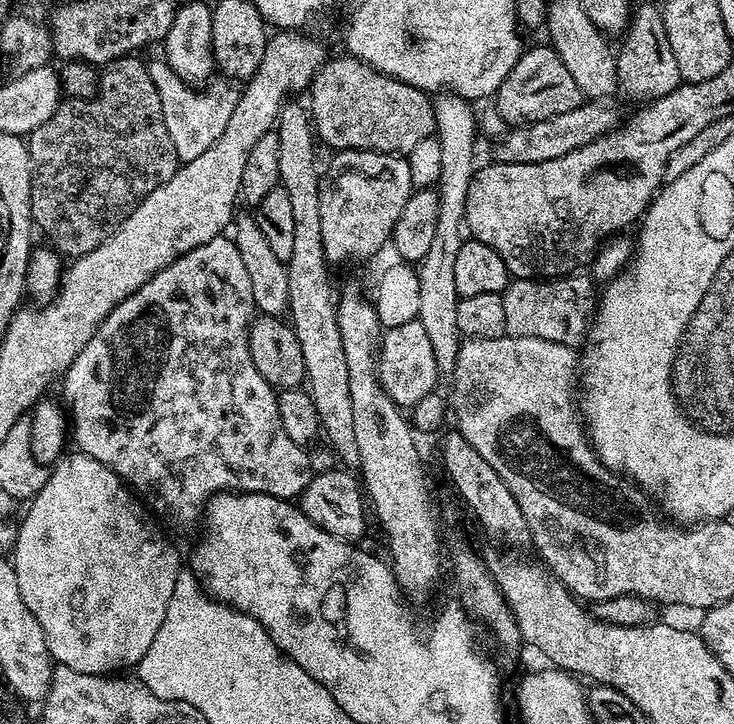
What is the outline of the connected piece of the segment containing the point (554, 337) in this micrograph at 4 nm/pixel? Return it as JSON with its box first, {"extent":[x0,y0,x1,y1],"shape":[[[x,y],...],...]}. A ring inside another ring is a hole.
{"extent":[502,272,598,347],"shape":[[[584,272],[549,280],[513,279],[502,293],[506,332],[510,337],[543,338],[562,345],[579,347],[587,337],[590,319],[598,304],[595,279]]]}

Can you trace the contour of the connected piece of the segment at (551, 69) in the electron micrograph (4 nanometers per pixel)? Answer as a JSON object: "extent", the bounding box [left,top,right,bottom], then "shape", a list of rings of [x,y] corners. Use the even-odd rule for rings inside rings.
{"extent":[494,46,582,126],"shape":[[[551,46],[521,51],[514,70],[510,70],[494,97],[495,108],[508,126],[554,118],[554,114],[566,114],[566,110],[574,110],[581,102],[582,93],[578,82],[574,82],[570,70],[566,70],[562,58],[558,58]]]}

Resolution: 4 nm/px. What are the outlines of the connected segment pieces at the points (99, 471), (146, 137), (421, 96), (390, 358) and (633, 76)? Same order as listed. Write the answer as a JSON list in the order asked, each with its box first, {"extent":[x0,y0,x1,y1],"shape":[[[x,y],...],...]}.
[{"extent":[10,450,182,676],"shape":[[[79,450],[70,452],[55,461],[54,467],[49,471],[48,481],[27,505],[29,506],[28,513],[25,514],[24,521],[19,521],[16,542],[10,549],[10,559],[14,566],[14,574],[18,574],[18,590],[22,590],[22,602],[26,602],[26,606],[30,606],[30,614],[34,614],[34,618],[38,618],[38,626],[42,626],[42,634],[46,638],[46,646],[53,661],[59,667],[69,668],[75,672],[103,676],[121,671],[125,669],[122,668],[124,666],[129,665],[132,668],[140,663],[142,655],[146,654],[146,650],[150,648],[150,643],[153,642],[154,635],[157,634],[165,617],[178,574],[182,571],[182,564],[180,564],[179,552],[163,536],[159,526],[152,523],[153,517],[150,515],[149,509],[141,503],[136,492],[102,462],[90,458]]]},{"extent":[27,55,178,257],"shape":[[[135,55],[121,56],[103,65],[99,73],[99,92],[92,100],[65,99],[38,130],[27,137],[32,163],[32,223],[44,231],[49,245],[61,257],[90,254],[162,182],[174,178],[178,161],[174,144],[162,118],[158,90],[151,81],[148,65]]]},{"extent":[310,54,436,154],"shape":[[[343,54],[337,60],[325,59],[324,64],[316,72],[310,85],[312,104],[310,115],[315,127],[315,135],[332,147],[332,150],[357,148],[363,152],[390,152],[407,154],[418,146],[426,137],[436,131],[436,109],[429,93],[420,88],[410,86],[385,72],[379,72],[374,66],[362,62],[351,54]]]},{"extent":[378,319,441,410],"shape":[[[419,319],[406,322],[397,328],[387,329],[380,342],[378,357],[380,381],[390,394],[390,398],[401,410],[411,410],[416,407],[426,394],[437,391],[436,379],[441,379],[438,362],[434,358],[434,346],[430,346],[430,337]]]},{"extent":[616,4,682,102],"shape":[[[640,4],[631,9],[628,21],[628,31],[623,33],[619,41],[618,51],[616,52],[616,82],[621,93],[625,92],[628,96],[633,96],[640,102],[651,102],[670,94],[682,83],[678,74],[678,62],[674,58],[674,50],[670,50],[670,38],[666,38],[666,22],[664,13],[659,7],[652,4]]]}]

